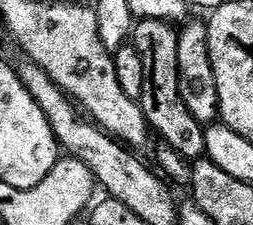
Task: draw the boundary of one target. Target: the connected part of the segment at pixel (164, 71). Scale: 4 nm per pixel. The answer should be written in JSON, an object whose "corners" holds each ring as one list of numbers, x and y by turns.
{"corners":[[138,20,133,26,131,44,143,63,143,91,139,102,150,130,162,137,164,144,180,157,193,163,205,157,205,129,187,111,179,95,178,30,167,21]]}

